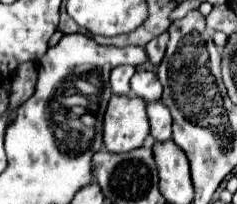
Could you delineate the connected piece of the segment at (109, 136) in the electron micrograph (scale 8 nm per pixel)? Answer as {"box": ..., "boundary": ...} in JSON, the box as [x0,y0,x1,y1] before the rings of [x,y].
{"box":[103,95,149,153],"boundary":[[[113,95],[103,119],[103,145],[111,153],[127,153],[149,135],[145,101],[133,95]]]}

